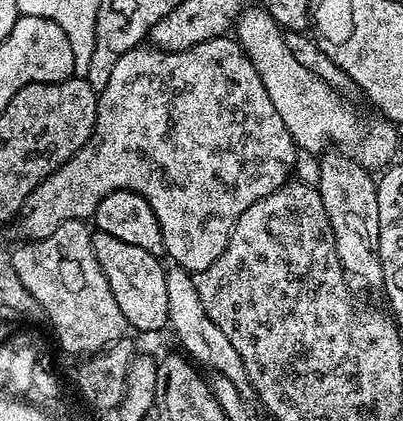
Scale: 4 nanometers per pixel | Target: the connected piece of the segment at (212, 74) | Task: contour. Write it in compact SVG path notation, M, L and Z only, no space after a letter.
M234 38L210 39L184 51L160 51L159 48L150 45L129 49L121 57L117 57L117 65L113 65L113 73L109 73L109 81L106 82L105 89L98 92L97 98L99 104L89 141L85 141L82 149L72 159L65 161L65 165L61 165L52 175L45 177L45 181L41 181L41 185L37 185L37 189L33 189L33 193L29 193L29 197L23 202L23 209L17 216L17 224L19 223L20 233L28 240L49 237L49 233L54 233L57 225L65 225L65 221L90 220L97 205L101 205L101 201L109 197L109 193L132 191L145 197L145 201L149 201L149 209L157 213L157 221L163 230L163 250L166 258L171 258L170 262L174 266L184 267L189 272L204 271L209 269L209 265L213 265L213 261L217 261L217 257L221 257L221 253L225 253L225 245L229 245L229 237L241 213L245 213L249 205L261 201L261 197L269 197L269 193L284 187L292 178L291 170L295 167L295 155L297 156L293 137L289 129L285 129L285 121L281 121L273 101L269 101L269 93L257 69L253 69L253 61L249 61L249 57Z

